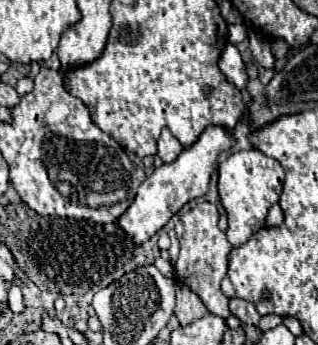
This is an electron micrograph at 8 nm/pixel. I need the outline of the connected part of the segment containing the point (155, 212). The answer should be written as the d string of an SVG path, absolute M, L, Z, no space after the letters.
M208 127L190 149L184 149L178 155L176 161L154 169L154 173L144 179L136 193L136 199L132 201L128 211L118 219L120 227L134 239L136 245L144 243L156 231L160 231L170 221L170 217L176 215L188 201L206 195L216 159L224 149L232 145L232 141L232 135L224 127Z

